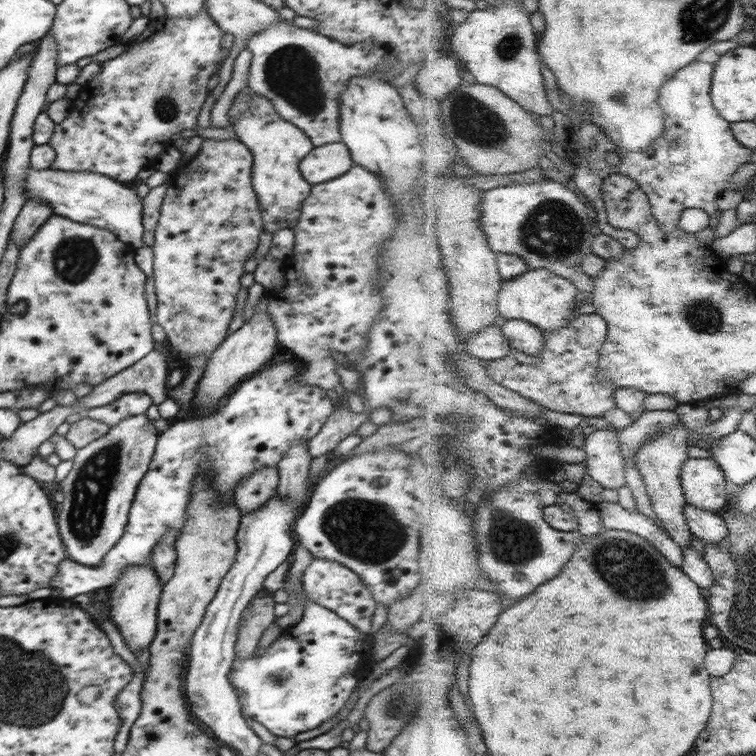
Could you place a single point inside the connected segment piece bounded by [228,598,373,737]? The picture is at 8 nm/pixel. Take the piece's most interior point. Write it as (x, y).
(304, 677)

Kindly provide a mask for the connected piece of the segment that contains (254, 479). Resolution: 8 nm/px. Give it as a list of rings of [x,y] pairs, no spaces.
[[[276,467],[256,470],[236,488],[236,508],[239,508],[241,515],[256,513],[277,494],[278,486],[279,471]]]

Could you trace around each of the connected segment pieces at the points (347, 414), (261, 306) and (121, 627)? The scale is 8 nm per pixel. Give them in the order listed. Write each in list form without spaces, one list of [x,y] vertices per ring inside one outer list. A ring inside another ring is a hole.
[[[346,406],[334,408],[334,412],[328,416],[328,420],[320,428],[320,432],[307,442],[308,455],[311,456],[311,459],[317,458],[317,456],[330,455],[341,440],[356,433],[366,418],[369,416],[354,414]]]
[[[261,297],[255,305],[253,316],[236,332],[228,335],[210,354],[194,397],[193,405],[197,409],[214,410],[218,402],[230,392],[232,386],[236,386],[238,382],[241,383],[270,364],[268,360],[272,360],[278,332],[272,318],[266,314],[266,307],[268,307],[268,302],[265,297]]]
[[[152,564],[128,566],[128,568],[120,568],[120,571],[122,574],[118,576],[117,584],[109,588],[110,616],[128,648],[133,653],[142,652],[149,649],[156,636],[158,604],[163,590],[162,582],[154,572]]]

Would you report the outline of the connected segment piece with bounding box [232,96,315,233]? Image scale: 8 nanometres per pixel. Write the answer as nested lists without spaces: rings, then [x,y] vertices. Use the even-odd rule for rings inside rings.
[[[254,96],[256,102],[252,102],[247,112],[244,112],[236,121],[232,122],[234,131],[238,133],[238,140],[245,144],[253,154],[252,188],[258,198],[258,206],[262,212],[264,229],[270,233],[282,229],[294,229],[300,218],[302,202],[310,196],[312,185],[301,175],[300,160],[310,153],[315,147],[310,137],[294,124],[286,122],[274,111],[272,102],[268,98]]]

